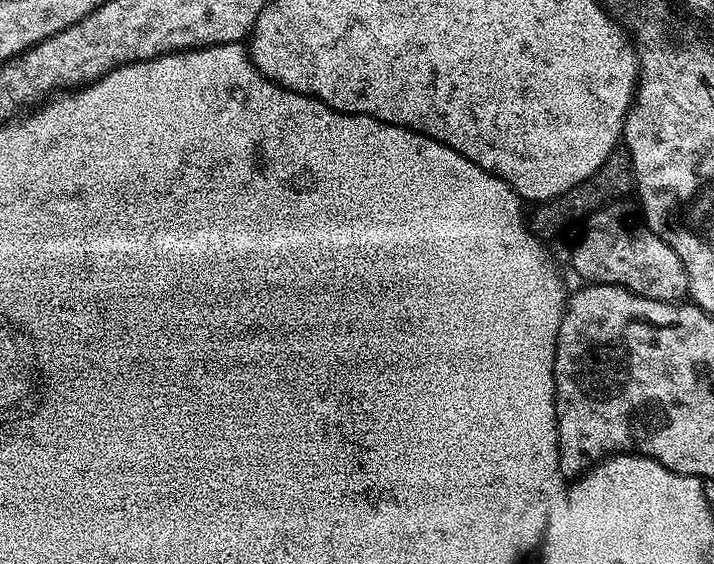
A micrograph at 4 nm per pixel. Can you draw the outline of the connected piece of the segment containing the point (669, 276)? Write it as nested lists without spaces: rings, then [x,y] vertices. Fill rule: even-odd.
[[[612,202],[607,206],[591,213],[587,217],[588,229],[580,236],[576,249],[572,252],[572,268],[581,276],[581,281],[589,284],[621,284],[639,296],[654,298],[655,300],[671,300],[680,302],[688,296],[688,275],[682,266],[682,258],[658,238],[644,223],[641,213],[628,202]]]

